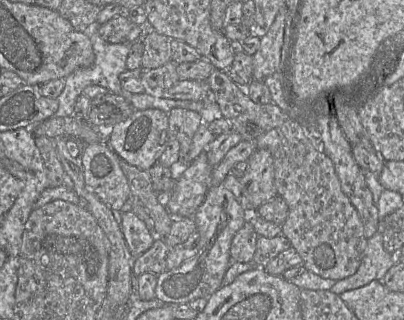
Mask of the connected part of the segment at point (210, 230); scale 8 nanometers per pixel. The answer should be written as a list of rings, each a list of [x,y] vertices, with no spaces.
[[[223,183],[210,187],[203,203],[196,210],[193,219],[200,234],[198,252],[177,268],[158,275],[155,297],[173,304],[189,304],[192,300],[209,298],[221,286],[227,269],[231,264],[230,245],[234,235],[249,220],[249,213],[243,204]]]

